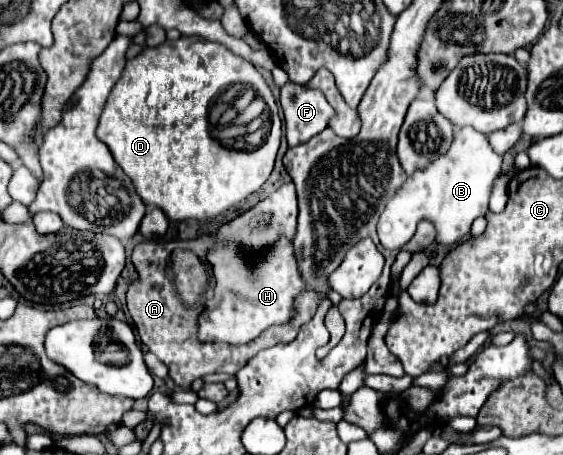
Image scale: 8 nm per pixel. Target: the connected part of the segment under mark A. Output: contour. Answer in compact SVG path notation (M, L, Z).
M140 242L132 252L132 262L138 270L138 278L132 280L128 288L128 312L136 324L136 330L142 342L148 346L152 354L156 354L166 366L168 376L180 388L188 388L192 380L206 376L206 374L236 374L254 354L264 348L270 348L278 342L290 342L296 338L302 324L306 324L318 306L321 295L314 291L300 294L294 301L294 310L298 310L296 318L290 318L286 326L270 326L264 330L254 342L246 342L246 346L210 346L210 342L198 342L198 316L200 308L184 308L180 300L174 296L170 272L168 272L168 258L170 252L176 248L176 242Z

